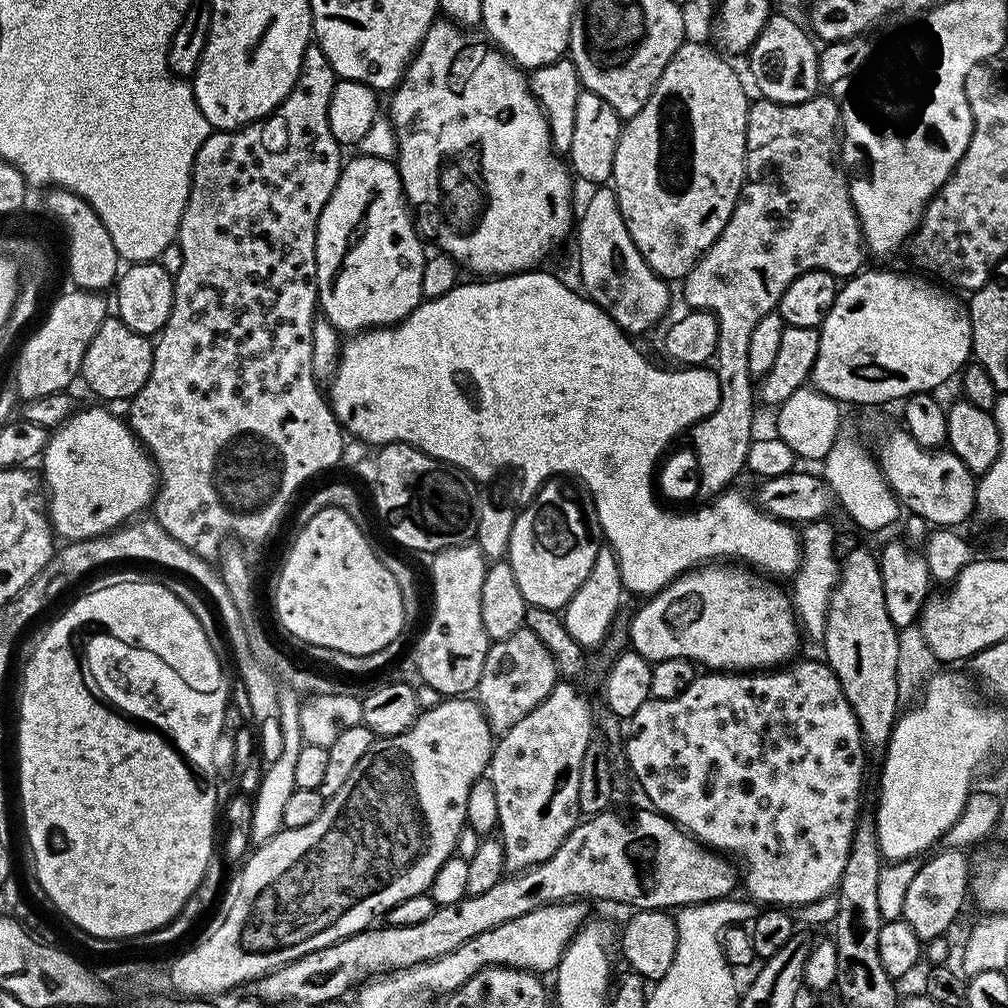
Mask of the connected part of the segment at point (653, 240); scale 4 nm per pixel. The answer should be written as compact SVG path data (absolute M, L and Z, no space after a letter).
M691 42L680 45L680 48L674 54L674 58L670 58L668 68L658 78L658 82L652 91L651 103L623 125L616 150L614 187L618 198L618 206L622 210L622 218L626 222L626 230L630 230L630 238L634 242L634 246L638 246L642 258L654 271L669 282L683 281L684 277L688 275L688 271L696 265L696 261L722 234L722 230L734 210L736 201L740 199L740 192L744 189L744 160L748 157L746 138L748 137L750 96L744 93L744 84L740 81L739 74L723 60L725 57L715 47L708 44L707 46L691 44Z

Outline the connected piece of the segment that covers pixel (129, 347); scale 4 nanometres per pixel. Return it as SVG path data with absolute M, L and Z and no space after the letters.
M107 318L101 322L97 333L86 350L81 363L82 380L88 383L88 388L96 396L101 396L104 402L116 398L131 400L142 390L146 378L152 369L152 350L154 344L151 339L126 326L118 318Z

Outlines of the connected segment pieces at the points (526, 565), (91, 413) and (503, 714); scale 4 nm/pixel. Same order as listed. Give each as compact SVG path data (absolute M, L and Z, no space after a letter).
M564 478L551 479L542 485L539 492L531 498L528 506L524 513L521 511L517 515L514 522L506 561L513 568L514 578L518 578L518 590L522 590L522 598L527 604L560 610L575 594L578 586L586 582L586 574L590 574L594 566L594 558L598 558L598 550L602 547L598 514L587 491L579 483L569 482Z
M100 406L100 408L84 408L76 410L69 418L56 428L55 431L49 435L48 445L44 448L42 457L42 465L44 464L44 472L42 471L42 484L46 489L46 511L49 520L52 521L52 531L57 537L61 536L61 541L64 542L79 542L82 540L89 540L95 536L105 535L123 525L125 522L131 521L143 508L147 509L153 501L154 495L157 492L158 473L152 457L145 451L145 447L137 439L135 433L128 426L121 417L115 416L108 412L107 407Z
M519 628L510 638L495 641L486 654L486 662L482 666L482 678L478 682L474 696L478 707L484 713L493 733L499 734L510 730L514 722L526 718L538 702L542 702L550 694L550 690L558 683L555 658L530 629Z

